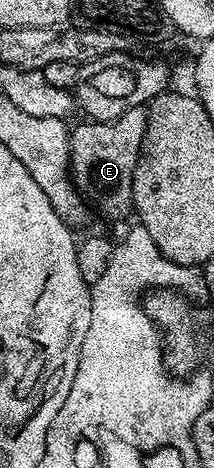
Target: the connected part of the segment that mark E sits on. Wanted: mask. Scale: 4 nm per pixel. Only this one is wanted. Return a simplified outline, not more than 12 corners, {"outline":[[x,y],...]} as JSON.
{"outline":[[147,106],[70,129],[72,180],[106,217],[134,208]]}

